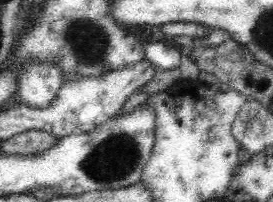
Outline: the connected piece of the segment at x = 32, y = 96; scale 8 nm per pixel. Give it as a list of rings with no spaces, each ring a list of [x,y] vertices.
[[[30,63],[19,76],[19,95],[28,107],[49,107],[63,81],[56,63]]]

